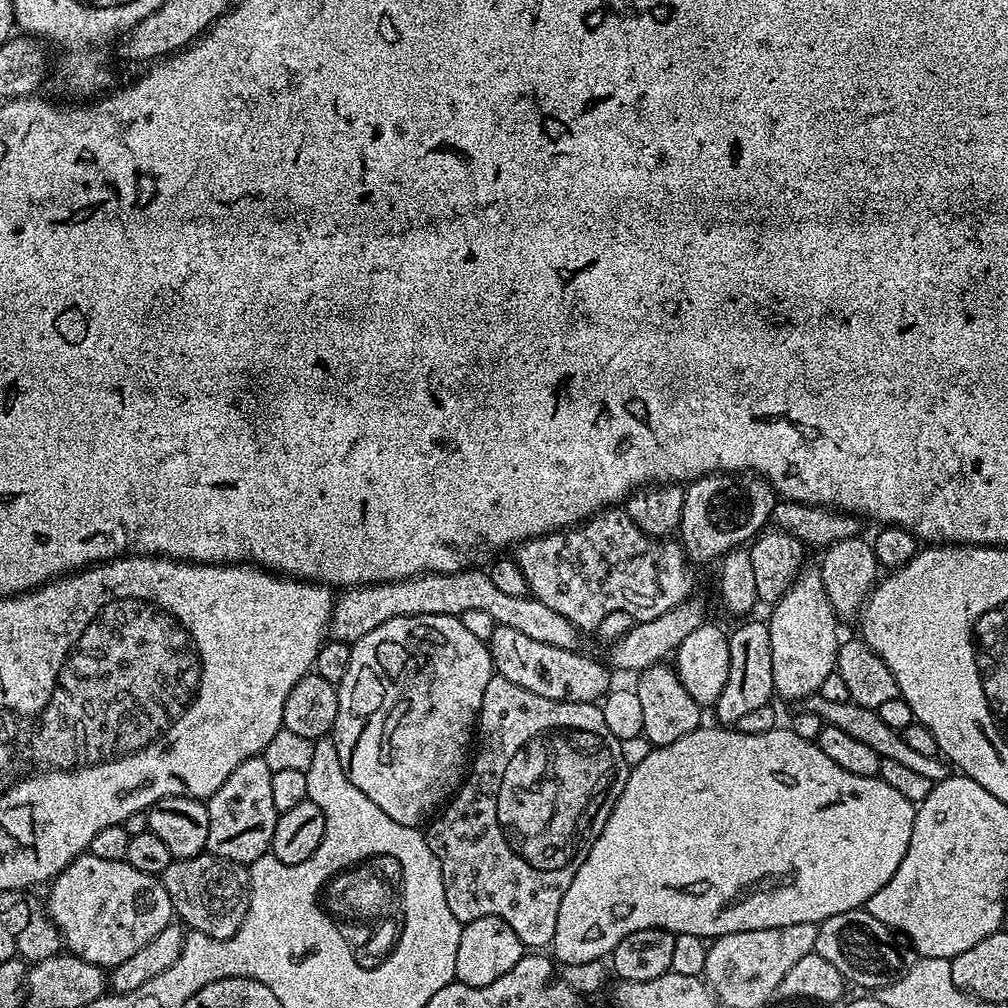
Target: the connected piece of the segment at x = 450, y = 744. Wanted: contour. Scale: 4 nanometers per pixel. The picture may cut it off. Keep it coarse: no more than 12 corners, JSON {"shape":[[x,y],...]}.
{"shape":[[403,616],[352,645],[330,739],[394,822],[459,789],[487,643]]}

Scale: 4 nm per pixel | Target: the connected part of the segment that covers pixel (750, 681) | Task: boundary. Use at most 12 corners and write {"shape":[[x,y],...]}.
{"shape":[[763,619],[731,629],[730,674],[714,713],[721,725],[774,696]]}

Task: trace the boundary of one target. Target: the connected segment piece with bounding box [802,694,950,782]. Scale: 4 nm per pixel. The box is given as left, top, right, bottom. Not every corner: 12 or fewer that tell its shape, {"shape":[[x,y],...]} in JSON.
{"shape":[[805,696],[802,708],[933,782],[950,775],[939,755],[910,750],[874,708]]}

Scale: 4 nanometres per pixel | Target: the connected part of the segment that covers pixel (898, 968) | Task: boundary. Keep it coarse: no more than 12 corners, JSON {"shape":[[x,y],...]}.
{"shape":[[867,910],[818,925],[817,954],[849,985],[898,982],[910,956]]}

